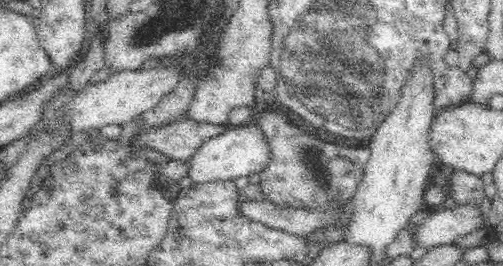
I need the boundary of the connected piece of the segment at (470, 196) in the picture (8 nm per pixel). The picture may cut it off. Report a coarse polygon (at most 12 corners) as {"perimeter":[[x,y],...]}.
{"perimeter":[[450,175],[449,196],[457,206],[480,206],[486,197],[480,176]]}

